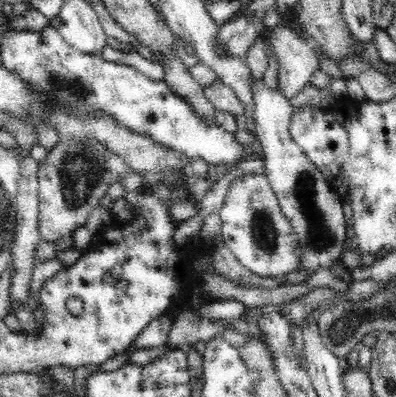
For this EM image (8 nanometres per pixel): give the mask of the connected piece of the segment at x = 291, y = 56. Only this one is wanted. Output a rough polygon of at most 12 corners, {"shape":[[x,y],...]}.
{"shape":[[284,25],[269,36],[288,99],[320,68],[310,41]]}

